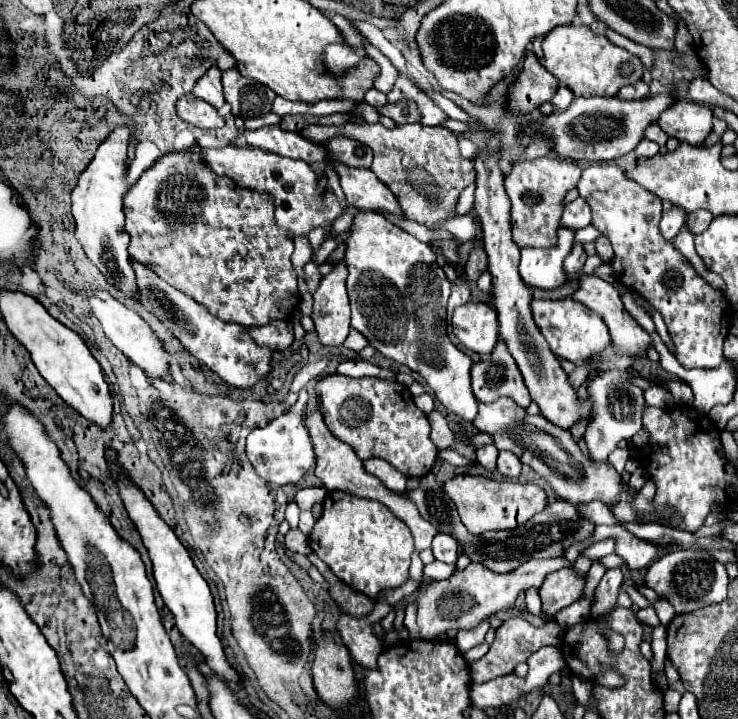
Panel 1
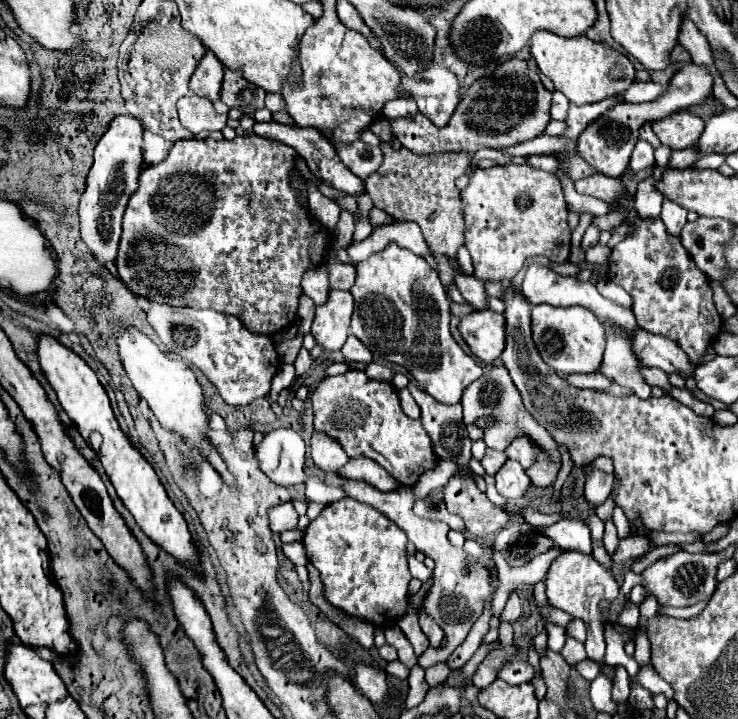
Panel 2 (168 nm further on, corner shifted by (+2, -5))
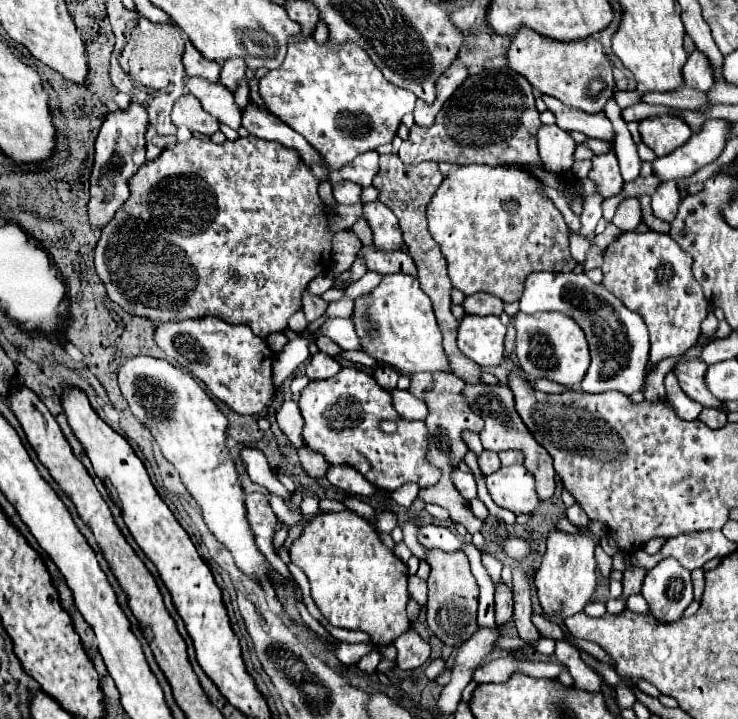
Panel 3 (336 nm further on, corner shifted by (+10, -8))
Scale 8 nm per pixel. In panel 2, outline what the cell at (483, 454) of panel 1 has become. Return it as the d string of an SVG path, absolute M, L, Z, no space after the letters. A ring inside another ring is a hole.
M486 450L486 456L482 458L482 466L484 466L484 470L486 470L486 474L490 474L490 476L494 476L500 468L502 468L502 464L508 460L508 456L504 454L504 452L496 452L496 450Z

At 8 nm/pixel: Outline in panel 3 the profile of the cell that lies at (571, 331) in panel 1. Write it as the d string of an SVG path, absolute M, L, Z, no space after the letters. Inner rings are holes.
M516 313L516 357L530 377L544 377L566 387L578 387L590 365L588 341L580 325L564 313Z

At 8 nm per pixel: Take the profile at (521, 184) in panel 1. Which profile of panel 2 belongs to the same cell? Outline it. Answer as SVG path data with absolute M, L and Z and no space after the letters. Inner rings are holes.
M508 164L476 170L470 176L468 186L460 190L460 200L464 216L464 242L474 262L474 278L482 282L510 282L530 256L546 256L556 264L568 262L572 234L568 226L568 208L560 180L552 172L544 172L530 164Z

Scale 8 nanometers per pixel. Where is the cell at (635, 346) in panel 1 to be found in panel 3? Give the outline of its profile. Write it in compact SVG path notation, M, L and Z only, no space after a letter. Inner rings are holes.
M694 345L692 349L688 349L686 357L682 361L678 361L672 371L674 371L674 375L676 375L676 379L678 379L680 387L682 387L682 391L690 399L698 401L704 407L722 409L720 401L712 393L708 393L708 389L704 385L704 373L706 373L708 365L700 357L702 349L704 349L704 345Z

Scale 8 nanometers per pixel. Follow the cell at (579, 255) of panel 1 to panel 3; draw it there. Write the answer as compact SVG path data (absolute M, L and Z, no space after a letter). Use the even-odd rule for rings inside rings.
M598 195L584 199L584 211L582 211L582 215L580 215L580 221L582 221L580 235L586 237L586 239L588 239L590 235L594 235L594 229L596 229L600 217L602 217L602 207L600 207L600 203L602 203L602 199L600 199Z

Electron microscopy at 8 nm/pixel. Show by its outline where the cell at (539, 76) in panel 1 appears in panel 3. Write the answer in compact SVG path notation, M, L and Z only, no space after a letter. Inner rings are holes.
M486 69L466 77L462 87L446 101L432 127L414 125L410 137L402 141L398 157L408 165L448 161L460 165L530 163L542 167L536 151L536 133L540 127L542 121L532 85L512 69Z

